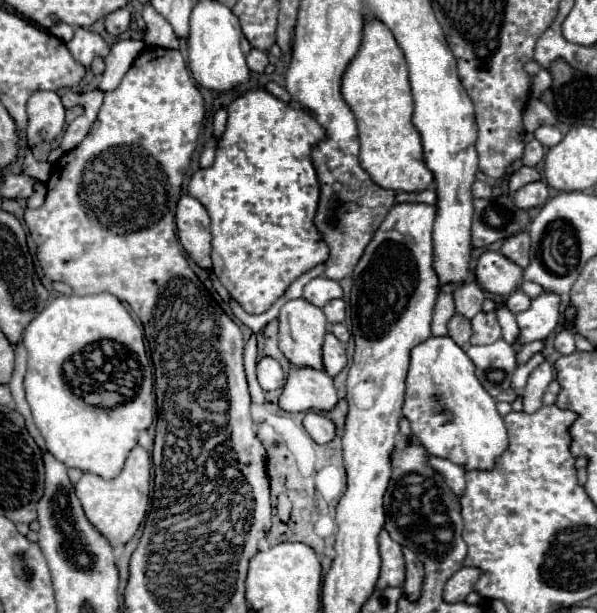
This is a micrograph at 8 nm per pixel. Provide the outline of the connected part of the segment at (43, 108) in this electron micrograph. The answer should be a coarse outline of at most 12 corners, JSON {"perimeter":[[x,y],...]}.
{"perimeter":[[56,91],[28,103],[28,147],[64,131],[66,109]]}

